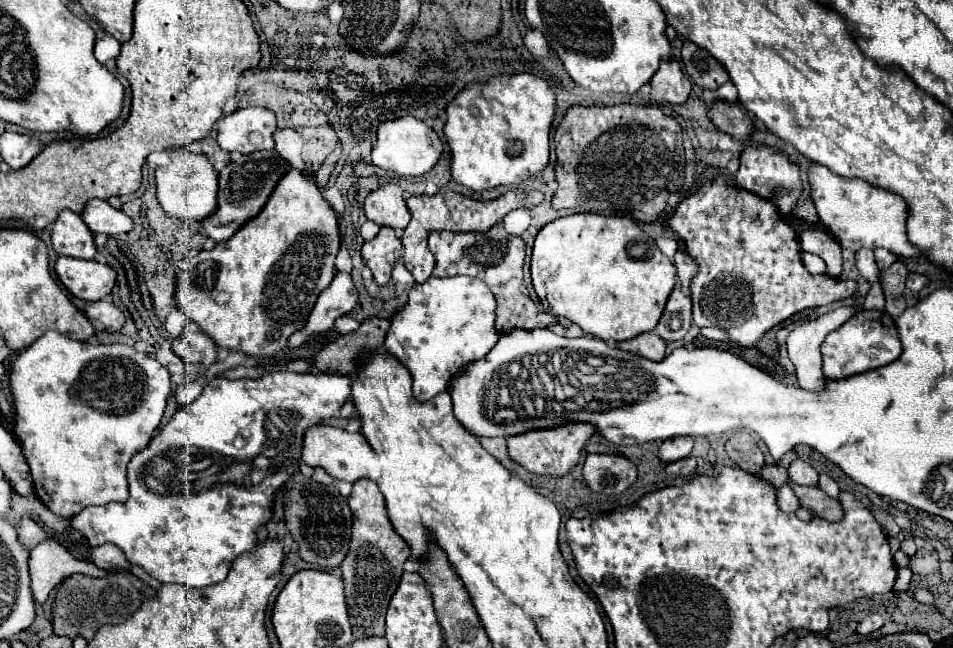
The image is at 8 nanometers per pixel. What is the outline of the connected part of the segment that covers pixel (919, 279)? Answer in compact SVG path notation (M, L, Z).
M910 273L910 275L908 275L906 287L908 287L910 291L920 291L920 289L924 289L926 285L928 285L928 279L926 279L924 275L916 275L916 273Z

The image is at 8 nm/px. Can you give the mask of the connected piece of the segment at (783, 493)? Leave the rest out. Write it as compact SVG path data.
M780 487L780 489L776 491L776 499L778 499L776 503L778 503L780 511L784 511L784 513L794 513L794 511L800 507L798 497L792 493L790 487Z

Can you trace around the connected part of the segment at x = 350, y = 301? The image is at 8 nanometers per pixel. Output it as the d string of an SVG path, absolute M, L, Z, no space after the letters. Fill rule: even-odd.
M338 273L330 287L320 293L320 299L316 301L316 307L312 309L312 315L308 317L308 323L304 327L304 333L324 335L334 329L334 321L346 313L350 313L358 303L358 291L346 273Z

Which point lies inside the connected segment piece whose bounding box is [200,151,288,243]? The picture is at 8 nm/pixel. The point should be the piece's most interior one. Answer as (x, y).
(246, 182)

